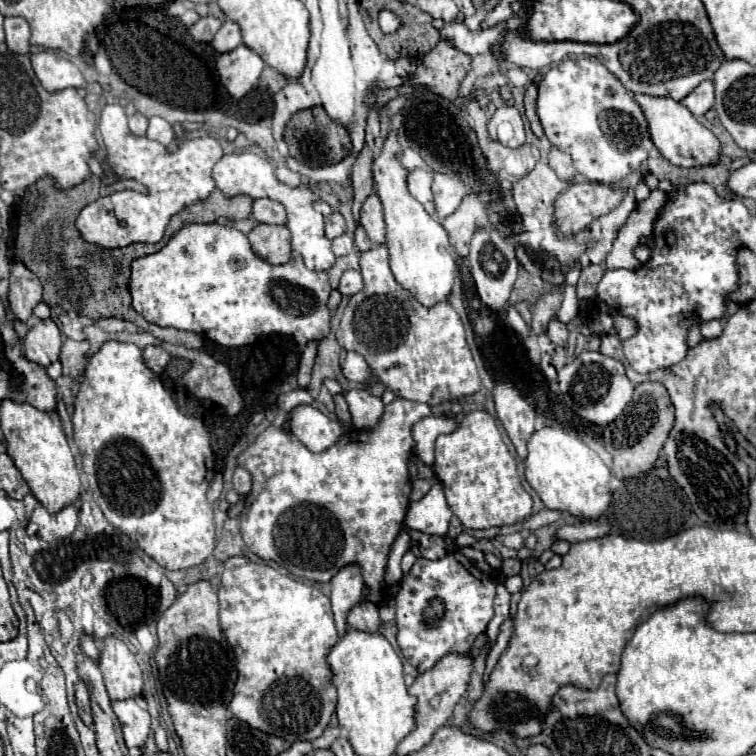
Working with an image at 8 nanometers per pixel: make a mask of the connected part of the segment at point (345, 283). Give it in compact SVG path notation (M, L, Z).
M345 271L339 283L341 295L355 295L363 289L363 277L359 271Z

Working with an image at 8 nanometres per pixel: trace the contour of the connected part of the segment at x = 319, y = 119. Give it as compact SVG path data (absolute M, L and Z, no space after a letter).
M313 107L297 113L285 129L285 141L289 143L291 153L295 157L299 155L301 161L305 161L307 165L321 165L321 163L335 165L341 159L345 159L353 149L349 133L339 123L333 123L323 107Z

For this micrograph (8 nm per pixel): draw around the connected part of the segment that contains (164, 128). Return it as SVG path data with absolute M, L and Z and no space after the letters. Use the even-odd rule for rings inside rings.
M151 117L149 119L147 137L153 139L153 141L159 141L161 145L171 145L171 141L173 141L173 129L171 129L171 125L165 119Z

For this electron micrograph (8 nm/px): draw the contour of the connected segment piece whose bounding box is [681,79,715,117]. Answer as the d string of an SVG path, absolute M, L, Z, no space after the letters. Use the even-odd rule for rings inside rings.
M703 81L695 87L693 93L689 93L683 101L681 101L695 117L705 115L713 105L715 105L715 95L713 95L713 81Z

